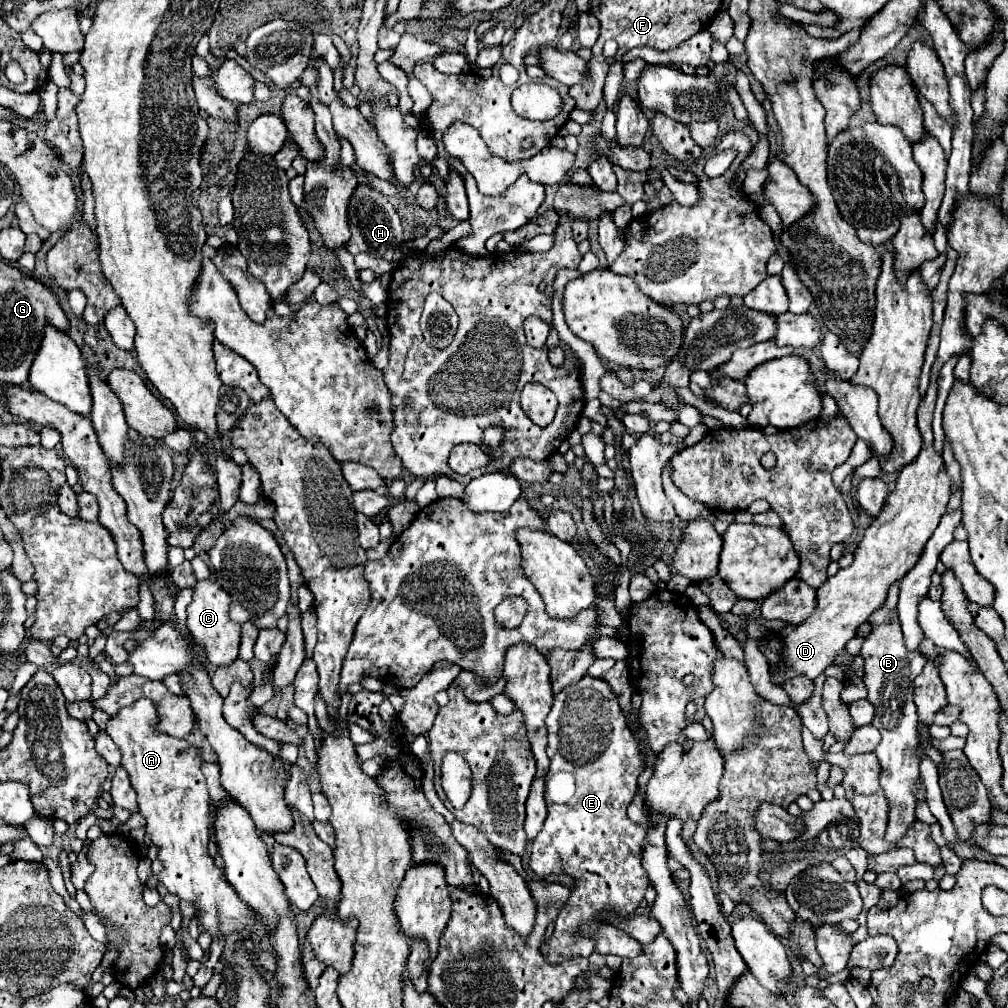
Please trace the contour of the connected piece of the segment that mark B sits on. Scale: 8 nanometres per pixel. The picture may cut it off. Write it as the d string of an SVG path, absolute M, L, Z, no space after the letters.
M883 608L875 610L869 616L871 634L863 642L861 656L865 658L865 676L863 682L869 690L867 700L875 706L873 726L881 732L881 742L875 748L875 754L881 764L881 786L885 790L885 798L889 802L889 822L885 830L885 840L889 844L897 844L915 822L915 796L917 796L917 780L919 780L919 736L917 736L917 708L913 702L911 682L925 666L925 656L919 652L907 652L903 648L903 634L899 632L899 620L895 624L887 624L883 616Z

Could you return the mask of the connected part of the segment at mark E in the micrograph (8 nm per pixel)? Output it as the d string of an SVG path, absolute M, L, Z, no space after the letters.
M585 674L577 684L571 684L567 688L563 688L561 692L555 694L555 700L553 700L553 708L551 712L547 714L547 720L545 720L545 726L547 726L547 732L549 732L549 744L547 744L547 756L551 758L551 766L549 766L549 772L545 776L545 802L547 802L547 820L541 828L541 832L537 834L537 838L531 842L531 870L539 876L549 876L549 874L569 874L577 880L577 884L571 888L571 898L567 900L567 904L561 908L557 920L555 920L555 932L551 936L551 942L549 944L541 944L541 952L547 956L547 960L551 962L559 962L559 960L565 960L565 958L575 958L575 956L589 956L593 952L593 944L591 940L575 940L575 928L579 928L579 924L585 924L585 922L593 922L595 916L603 910L603 908L615 908L617 912L621 912L621 916L631 916L637 908L639 908L639 900L643 898L645 894L645 888L647 888L647 872L643 868L643 842L645 842L645 836L647 836L647 830L645 826L641 824L635 824L627 818L627 806L631 804L635 792L637 792L637 778L639 774L647 768L645 764L645 758L641 756L641 744L637 742L637 738L631 734L629 726L627 726L627 718L623 716L619 704L617 704L617 696L611 692L609 684L605 684L603 678L593 678L589 674Z

